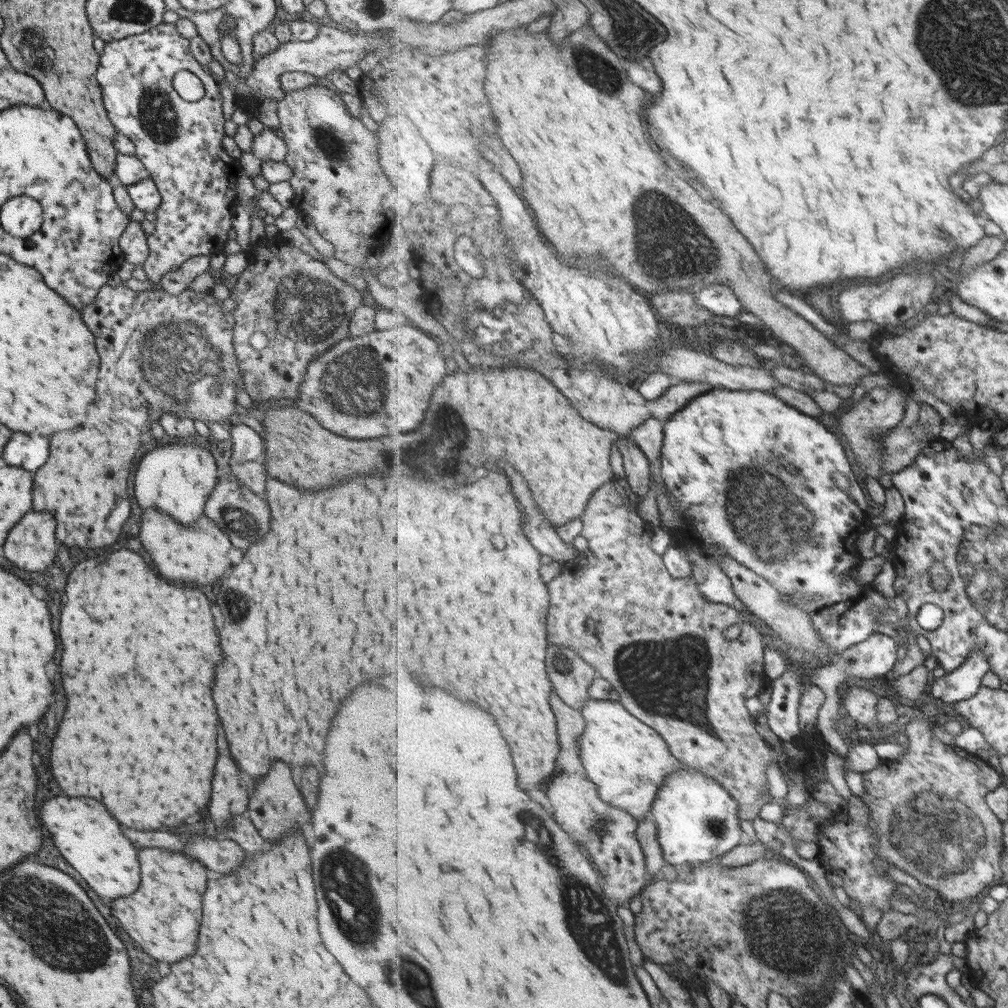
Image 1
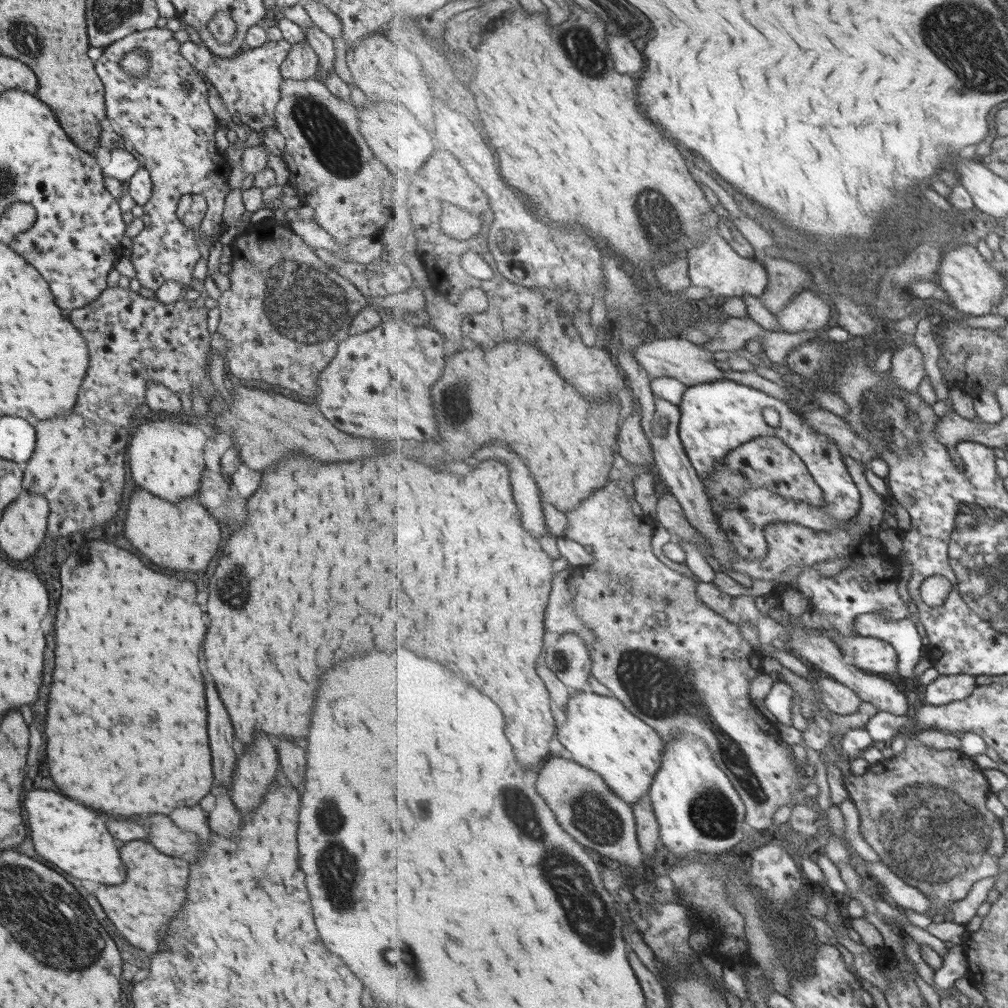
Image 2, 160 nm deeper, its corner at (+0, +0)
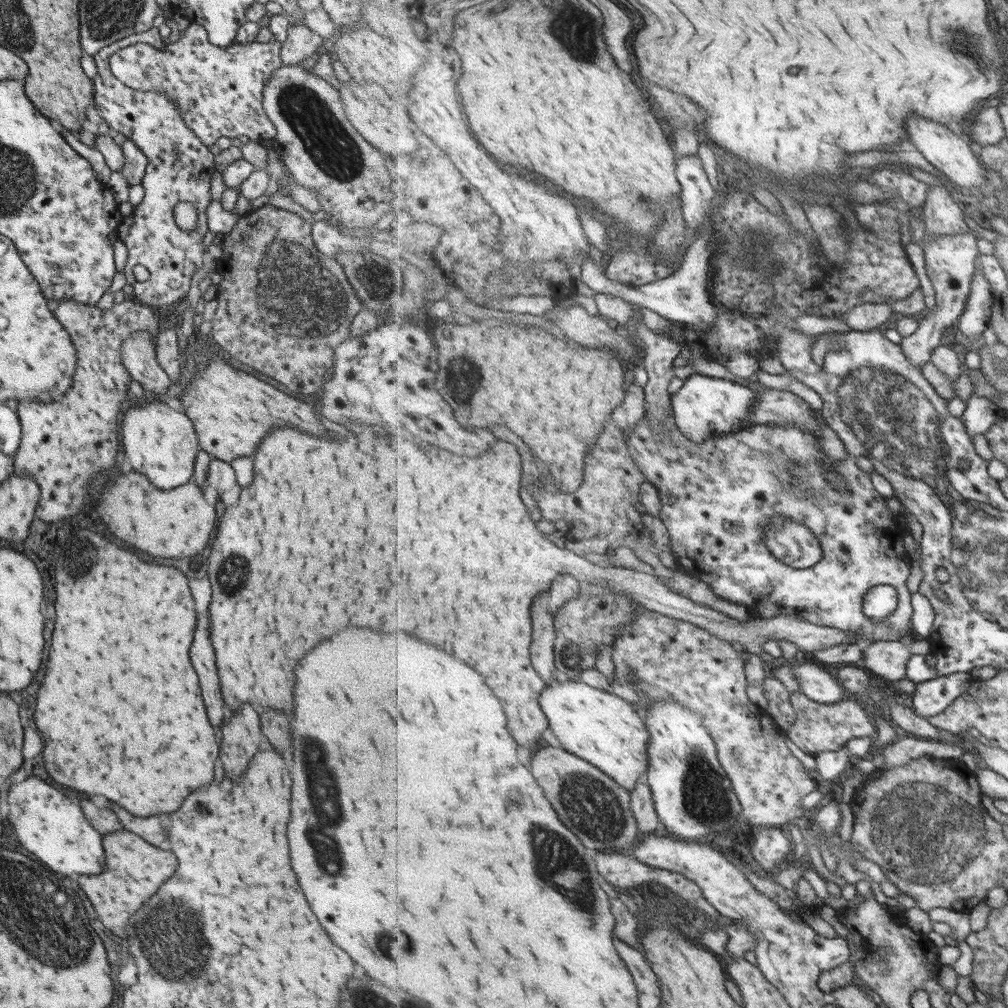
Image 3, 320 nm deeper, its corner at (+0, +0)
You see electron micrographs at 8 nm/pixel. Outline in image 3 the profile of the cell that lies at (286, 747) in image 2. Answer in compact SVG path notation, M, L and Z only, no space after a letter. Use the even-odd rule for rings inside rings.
M258 710L258 719L262 734L268 738L269 744L282 757L291 756L292 748L289 742L289 720L283 714L271 710Z

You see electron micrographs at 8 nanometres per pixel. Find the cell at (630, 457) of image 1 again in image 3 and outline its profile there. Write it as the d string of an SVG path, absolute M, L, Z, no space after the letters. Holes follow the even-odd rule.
M632 383L626 390L625 400L612 412L612 420L628 434L647 415L646 392L642 386Z

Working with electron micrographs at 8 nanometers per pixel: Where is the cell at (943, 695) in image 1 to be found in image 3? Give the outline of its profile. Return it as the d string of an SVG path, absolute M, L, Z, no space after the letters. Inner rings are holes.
M958 671L957 674L943 674L937 678L916 683L916 691L912 695L913 709L920 717L927 719L931 716L941 714L953 702L956 702L957 698L969 692L972 681L973 677L968 671Z

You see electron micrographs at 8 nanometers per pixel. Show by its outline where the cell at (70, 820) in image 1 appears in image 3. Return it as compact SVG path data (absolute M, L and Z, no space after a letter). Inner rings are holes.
M27 778L21 784L11 784L7 790L7 822L15 832L17 842L29 850L35 858L39 858L43 864L47 864L51 870L59 872L59 874L99 874L105 866L105 858L103 858L103 850L101 850L101 842L99 842L99 834L87 824L87 820L83 818L81 810L77 804L63 796L59 790L51 788L49 784L41 782L39 778Z

